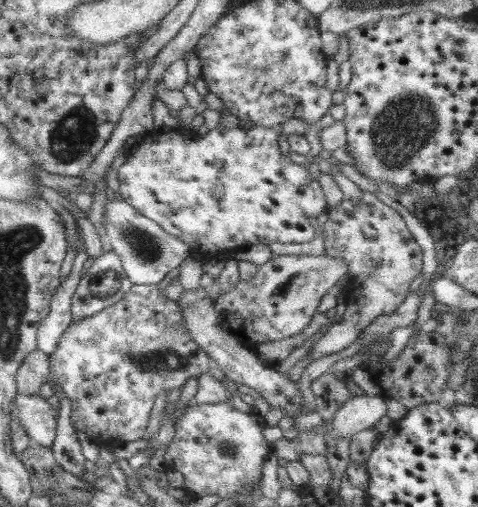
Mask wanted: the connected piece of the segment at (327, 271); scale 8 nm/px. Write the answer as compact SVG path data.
M275 255L269 262L258 267L258 272L250 281L239 281L235 288L229 292L222 292L220 297L214 301L214 306L221 317L220 325L237 337L240 344L255 351L259 344L283 340L289 336L301 334L317 314L317 308L321 304L321 298L337 284L348 268L345 260L332 258L331 256L294 256L294 255Z

